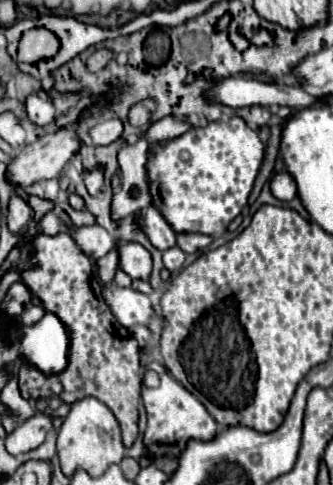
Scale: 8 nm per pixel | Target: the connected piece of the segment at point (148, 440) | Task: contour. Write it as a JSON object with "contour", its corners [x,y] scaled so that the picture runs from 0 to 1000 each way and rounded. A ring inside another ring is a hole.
{"contour":[[[456,744],[444,761],[468,765],[480,777],[480,794],[462,802],[426,794],[426,823],[432,823],[432,839],[444,856],[444,880],[432,893],[432,918],[444,934],[456,942],[492,942],[492,938],[535,942],[571,905],[637,909],[637,901],[649,901],[655,872],[619,847],[619,839],[571,806],[559,806],[480,748]]]}

